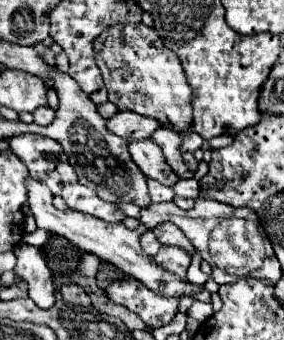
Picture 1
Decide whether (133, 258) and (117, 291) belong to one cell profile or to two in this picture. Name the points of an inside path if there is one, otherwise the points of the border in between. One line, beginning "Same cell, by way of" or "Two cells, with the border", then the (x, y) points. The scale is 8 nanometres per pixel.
Two cells, with the border (117, 270), (122, 270), (125, 274), (131, 275), (135, 280), (141, 281), (148, 289), (151, 289), (151, 292), (159, 293), (159, 296), (180, 298)

